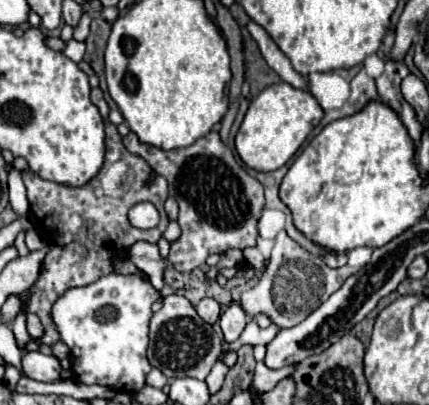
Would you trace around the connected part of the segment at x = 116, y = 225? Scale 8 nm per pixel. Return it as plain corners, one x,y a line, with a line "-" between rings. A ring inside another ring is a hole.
92,89
92,103
98,107
98,111
102,113
102,119
106,123
106,159
104,159
102,173
106,173
110,163
120,161
124,155
128,155
126,163
134,169
136,181
126,195
112,199
112,197
106,197
100,189
102,173
96,175
94,179
90,179
90,183
86,183
82,187
68,187
68,185
60,185
54,181
46,181
32,171
22,173
24,185
26,185
26,195
30,201
30,213
36,215
42,235
54,243
52,251
44,259
44,271
40,273
36,285
30,287
32,295
26,305
26,311
36,313
44,327
44,335
36,337
36,341
42,345
48,345
48,347
52,347
54,343
60,341
56,325
52,323
52,305
56,303
56,299
60,299
60,295
64,295
64,291
68,291
72,287
86,287
86,285
94,283
96,279
100,279
102,275
110,275
112,273
112,257
116,255
116,251
118,251
118,255
122,255
132,243
142,241
142,239
156,243
168,225
168,217
164,213
164,201
168,199
166,179
160,175
156,177
152,167
142,157
138,157
138,155
132,157
132,153
124,147
116,125
112,125
108,121
110,109
108,109
100,89
-
140,201
150,201
158,209
160,223
154,229
142,231
142,229
136,229
130,225
128,211
130,211
130,207
134,207

